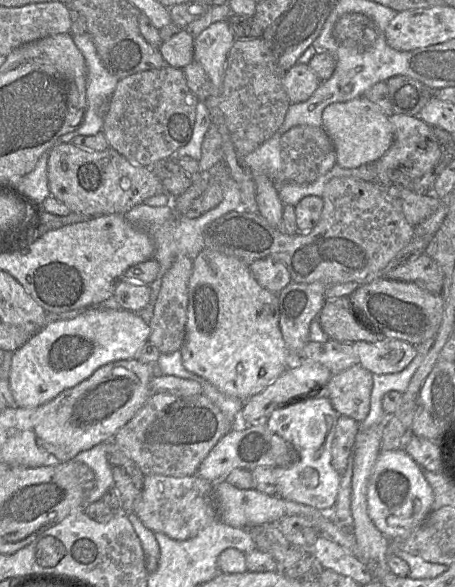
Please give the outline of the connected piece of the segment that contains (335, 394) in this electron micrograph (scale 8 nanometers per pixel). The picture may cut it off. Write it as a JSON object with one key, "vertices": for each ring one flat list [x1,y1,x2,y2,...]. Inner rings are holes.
{"vertices":[[359,364,332,374,324,395,340,416,350,417,359,423,366,419,370,411,372,375]]}

